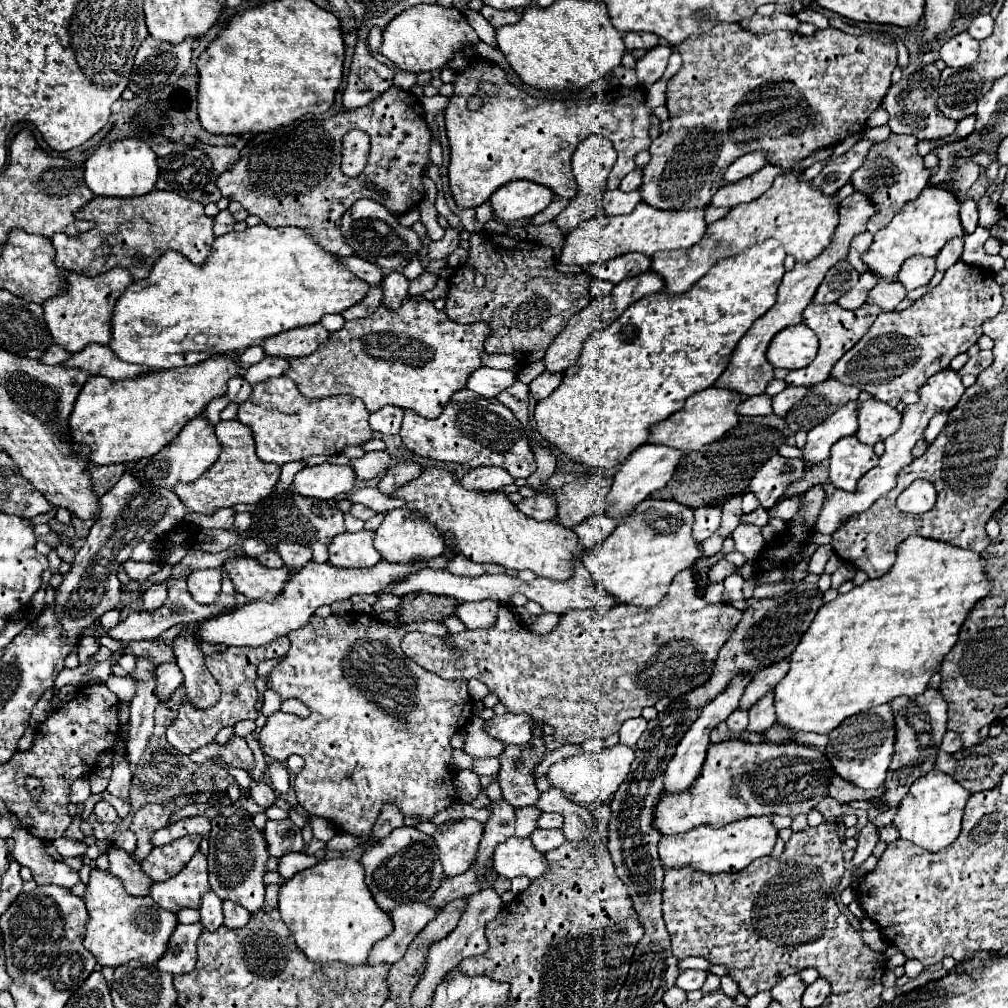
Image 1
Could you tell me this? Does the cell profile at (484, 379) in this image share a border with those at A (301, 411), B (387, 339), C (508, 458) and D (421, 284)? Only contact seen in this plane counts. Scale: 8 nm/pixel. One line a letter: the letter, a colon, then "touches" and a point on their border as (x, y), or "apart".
A: apart
B: touches (471, 374)
C: touches (480, 394)
D: apart

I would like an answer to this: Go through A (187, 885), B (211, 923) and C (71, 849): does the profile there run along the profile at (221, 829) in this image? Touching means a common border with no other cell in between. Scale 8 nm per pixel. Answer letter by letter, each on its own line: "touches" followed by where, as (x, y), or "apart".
A: touches (208, 873)
B: touches (217, 895)
C: apart

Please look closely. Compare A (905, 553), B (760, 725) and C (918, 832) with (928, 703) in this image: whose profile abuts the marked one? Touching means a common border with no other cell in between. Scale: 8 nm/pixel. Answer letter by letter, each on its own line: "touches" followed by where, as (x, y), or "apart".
A: touches (909, 697)
B: apart
C: touches (912, 784)

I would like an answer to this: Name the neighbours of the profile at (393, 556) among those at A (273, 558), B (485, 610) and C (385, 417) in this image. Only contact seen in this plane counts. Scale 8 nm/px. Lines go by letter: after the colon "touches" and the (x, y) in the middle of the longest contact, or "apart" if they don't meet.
A: apart
B: apart
C: apart

